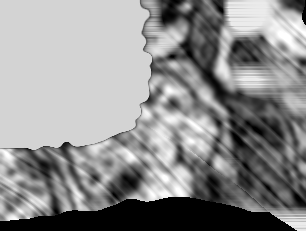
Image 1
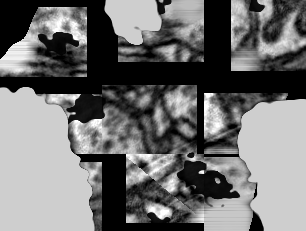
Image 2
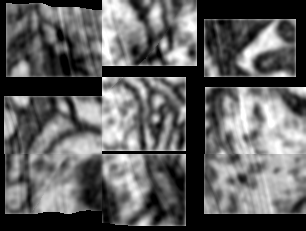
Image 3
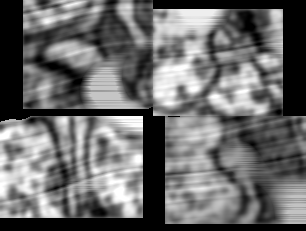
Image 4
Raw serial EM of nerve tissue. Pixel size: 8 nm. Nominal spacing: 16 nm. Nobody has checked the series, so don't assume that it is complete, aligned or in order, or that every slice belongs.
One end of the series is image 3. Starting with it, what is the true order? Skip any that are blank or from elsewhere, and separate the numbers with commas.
3, 2, 1, 4

